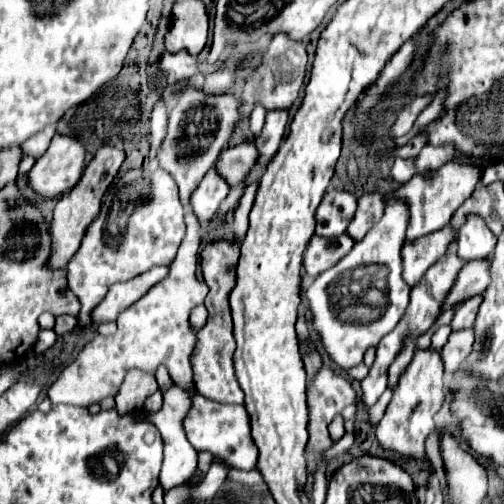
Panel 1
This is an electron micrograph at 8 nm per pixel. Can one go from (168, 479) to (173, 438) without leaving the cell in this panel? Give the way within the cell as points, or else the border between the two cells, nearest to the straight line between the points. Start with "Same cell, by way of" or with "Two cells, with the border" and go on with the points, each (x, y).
Same cell, by way of (177, 459)

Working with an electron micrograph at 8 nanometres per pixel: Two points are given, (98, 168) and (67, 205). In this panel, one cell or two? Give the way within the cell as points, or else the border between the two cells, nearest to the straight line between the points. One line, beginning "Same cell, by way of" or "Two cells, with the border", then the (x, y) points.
Same cell, by way of (69, 204)

